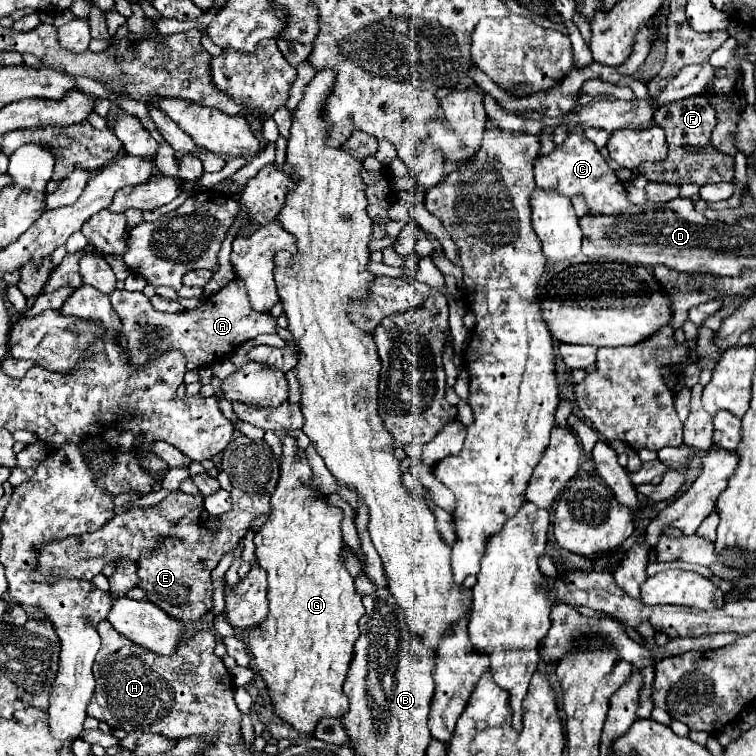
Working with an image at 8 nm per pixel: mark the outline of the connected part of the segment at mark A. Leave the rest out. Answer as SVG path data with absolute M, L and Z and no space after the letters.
M233 279L219 293L207 297L197 309L175 315L155 311L143 293L131 293L125 289L113 291L111 303L123 323L119 345L127 351L131 363L135 365L145 365L163 351L179 349L187 357L187 369L199 369L203 365L213 365L215 361L227 359L245 341L255 339L261 333L275 333L277 329L277 321L269 313L251 309L247 291L239 279Z

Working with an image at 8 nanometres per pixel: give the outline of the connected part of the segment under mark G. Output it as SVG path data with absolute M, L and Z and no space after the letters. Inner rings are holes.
M293 437L283 439L283 459L281 475L271 495L273 513L267 523L255 535L255 557L259 567L267 573L269 583L269 615L259 627L249 631L249 651L257 673L263 677L273 713L285 721L291 729L299 733L315 733L317 723L323 717L341 719L347 715L347 697L343 693L343 683L353 659L353 647L359 639L359 619L365 613L361 597L353 591L353 577L343 567L343 537L341 537L341 509L329 505L319 491L301 485L303 479L311 479L313 471L303 455L303 449L295 447Z

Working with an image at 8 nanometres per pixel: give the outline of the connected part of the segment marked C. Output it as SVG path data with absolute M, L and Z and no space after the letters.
M581 133L567 135L565 143L561 147L555 147L555 151L551 155L539 157L539 161L535 163L535 183L537 183L537 187L541 187L545 191L555 189L561 195L567 195L569 199L581 195L587 201L587 207L591 213L611 215L611 213L621 213L621 211L625 211L625 207L631 205L623 183L617 179L613 169L605 163L605 159L597 151L595 143L589 141Z

